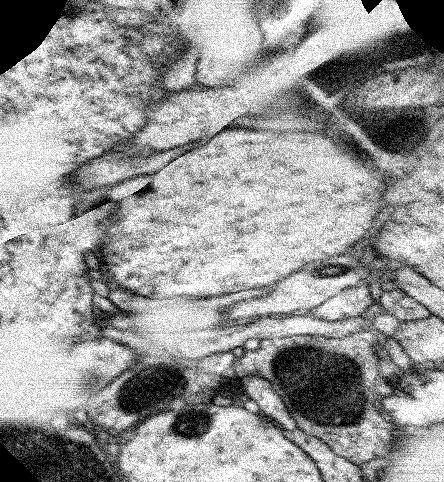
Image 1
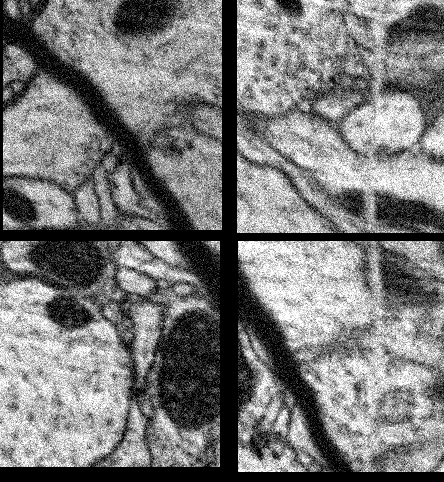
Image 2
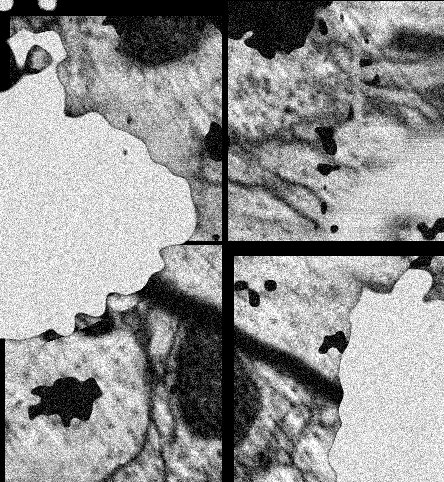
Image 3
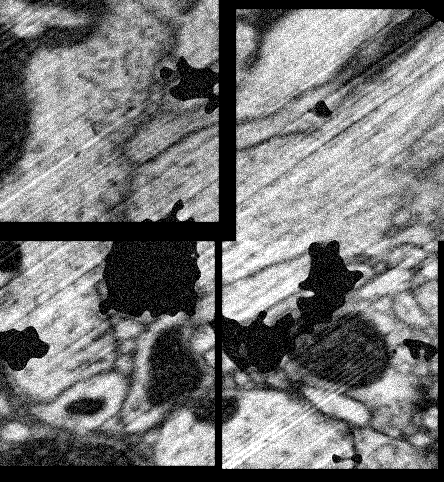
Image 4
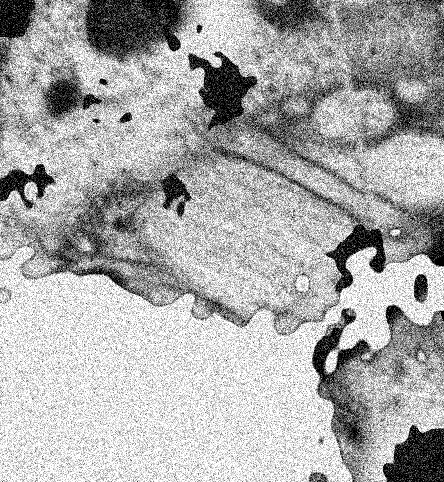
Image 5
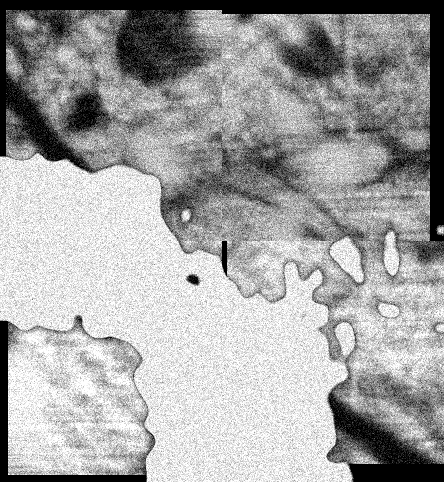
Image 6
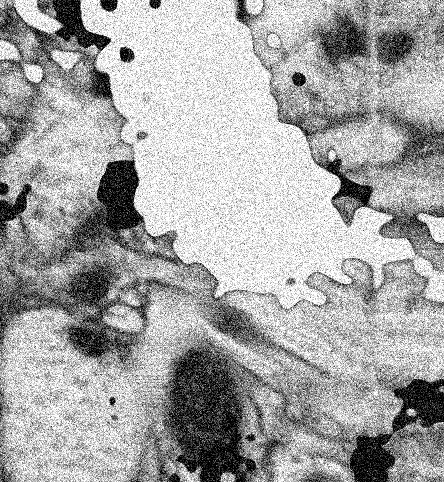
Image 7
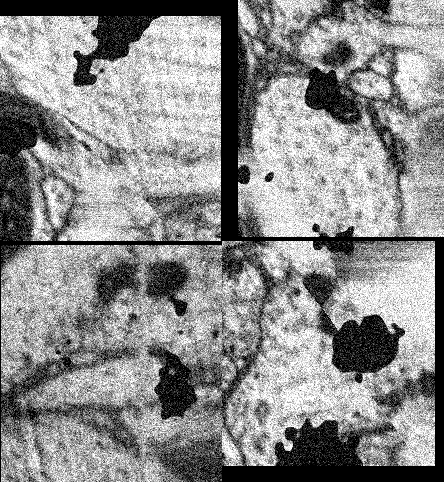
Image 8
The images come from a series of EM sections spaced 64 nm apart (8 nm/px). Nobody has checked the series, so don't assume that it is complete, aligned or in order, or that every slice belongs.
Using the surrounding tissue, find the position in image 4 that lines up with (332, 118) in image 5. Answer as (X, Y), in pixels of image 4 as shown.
(198, 54)

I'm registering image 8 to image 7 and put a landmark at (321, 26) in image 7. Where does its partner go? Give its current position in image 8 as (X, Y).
(90, 258)

